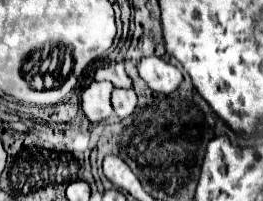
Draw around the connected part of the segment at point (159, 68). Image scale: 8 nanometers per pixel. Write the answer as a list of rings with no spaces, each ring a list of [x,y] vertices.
[[[141,57],[141,61],[137,63],[137,73],[151,91],[165,95],[173,93],[183,81],[181,71],[159,57]]]

